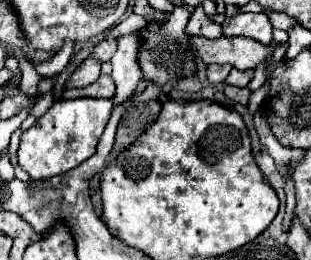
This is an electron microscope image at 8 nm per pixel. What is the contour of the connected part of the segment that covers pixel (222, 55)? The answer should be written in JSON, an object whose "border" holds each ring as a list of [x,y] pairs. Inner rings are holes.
{"border":[[[192,37],[192,45],[198,49],[204,63],[230,63],[240,71],[254,69],[274,53],[274,45],[256,43],[256,39],[248,37]]]}

